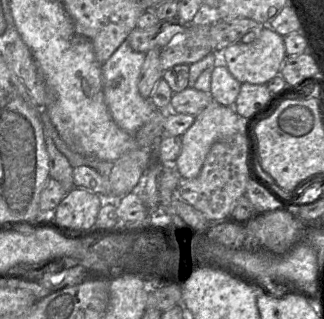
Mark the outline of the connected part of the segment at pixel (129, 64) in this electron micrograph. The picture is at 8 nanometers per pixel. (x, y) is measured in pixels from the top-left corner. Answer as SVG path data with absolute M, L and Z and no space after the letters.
M127 40L121 43L111 57L102 64L102 82L104 100L115 123L128 133L136 133L146 122L156 108L150 99L141 96L138 89L141 67L146 53L132 49Z

